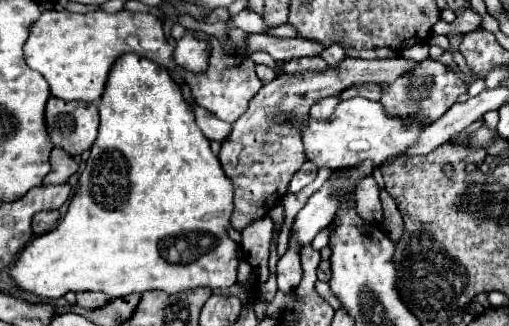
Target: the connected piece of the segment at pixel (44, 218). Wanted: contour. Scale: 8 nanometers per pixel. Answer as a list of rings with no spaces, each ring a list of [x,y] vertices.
[[[52,210],[52,212],[38,212],[34,218],[32,218],[32,232],[38,236],[38,234],[44,234],[48,232],[54,222],[58,218],[58,210]]]

